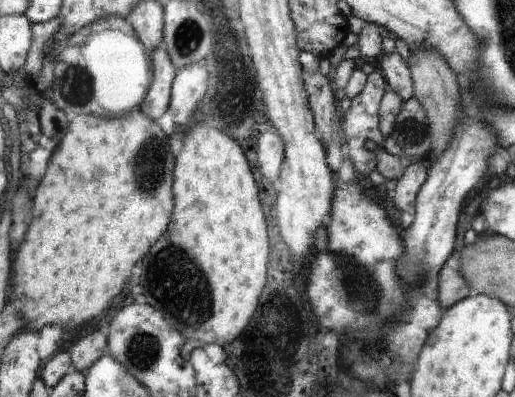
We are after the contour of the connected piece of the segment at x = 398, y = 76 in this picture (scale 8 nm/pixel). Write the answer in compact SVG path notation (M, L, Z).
M383 50L375 64L388 83L388 88L396 92L404 101L414 97L409 67L397 51L394 54L386 54Z

